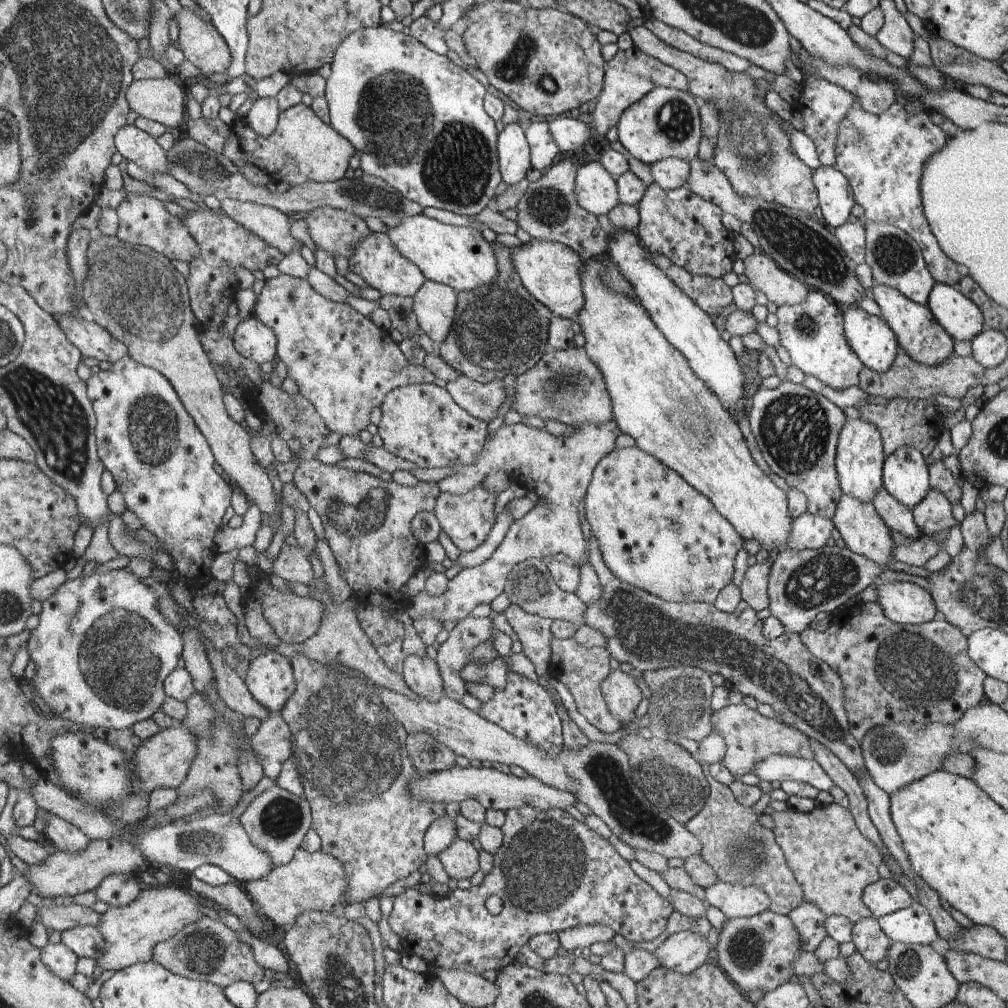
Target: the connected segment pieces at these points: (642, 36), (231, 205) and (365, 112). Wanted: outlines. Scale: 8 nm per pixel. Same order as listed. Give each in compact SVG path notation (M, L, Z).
M644 25L630 27L627 33L638 50L683 72L690 81L688 92L711 102L719 122L719 133L713 140L715 155L712 162L728 177L734 192L743 197L774 201L814 216L814 210L819 205L813 183L814 170L792 151L788 135L790 126L782 125L782 120L778 126L775 118L771 118L774 113L768 108L768 100L760 96L760 84L756 84L756 79L745 73L730 72L721 64L709 63L675 49Z
M224 199L221 207L232 220L263 237L269 245L280 249L285 256L294 247L302 246L302 242L290 234L292 222L288 215L277 208L238 199Z
M378 25L354 31L344 39L331 62L331 74L327 79L324 97L329 106L332 126L362 154L359 167L364 174L380 177L424 209L434 207L456 214L474 216L483 211L484 208L491 206L495 198L496 186L503 179L502 173L498 170L499 154L496 154L496 140L499 140L498 130L494 126L494 120L482 108L482 98L485 97L485 94L486 88L478 82L478 79L474 80L464 68L458 68L456 64L452 64L446 55L436 54L411 34L404 34L403 31L396 32L390 28L385 28L384 25Z

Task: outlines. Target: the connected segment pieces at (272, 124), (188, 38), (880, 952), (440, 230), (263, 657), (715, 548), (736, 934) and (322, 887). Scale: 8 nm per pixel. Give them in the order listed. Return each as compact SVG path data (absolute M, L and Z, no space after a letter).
M256 97L253 105L244 113L248 125L252 127L256 133L260 134L260 136L265 137L274 132L281 110L276 97Z
M182 7L174 15L179 28L179 49L186 59L201 72L226 72L230 64L230 49L227 41L211 21L204 21L188 7Z
M870 916L853 923L853 937L857 951L871 963L880 962L887 956L892 944L889 936L880 928L878 919Z
M420 213L403 219L399 226L391 228L386 235L391 237L391 241L408 260L419 265L428 280L451 286L458 294L491 285L499 279L499 263L494 245L486 241L482 233L474 227L444 224Z
M268 650L255 654L244 679L256 700L274 714L282 712L294 694L294 675L295 670L284 656Z
M636 445L627 449L616 448L610 455L606 455L599 466L596 467L595 476L592 479L591 486L588 487L588 494L584 499L584 508L586 509L586 520L589 527L596 537L600 554L603 556L607 567L611 569L616 577L619 577L624 583L628 583L650 594L656 595L665 601L677 603L705 602L715 604L718 593L732 580L734 574L734 558L738 554L738 550L742 548L740 544L744 542L740 538L740 533L732 526L731 521L725 518L719 509L712 504L712 501L704 496L693 485L688 484L684 477L673 468L668 468L663 461L653 457L650 453L645 453L643 449L639 449Z
M770 910L759 915L726 919L718 935L715 952L725 972L746 992L763 990L765 993L792 980L792 964L804 951L800 933L790 915L782 915Z
M299 849L290 863L276 866L263 879L247 882L246 893L262 915L287 929L295 925L296 919L305 912L332 913L336 904L344 905L348 885L343 861L322 850Z

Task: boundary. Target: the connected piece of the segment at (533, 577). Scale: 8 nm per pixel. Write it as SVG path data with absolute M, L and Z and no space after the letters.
M529 558L515 564L506 581L504 592L511 598L512 603L522 607L526 612L552 620L569 620L577 626L585 624L583 616L588 606L575 592L562 591L553 581L550 569L544 560Z

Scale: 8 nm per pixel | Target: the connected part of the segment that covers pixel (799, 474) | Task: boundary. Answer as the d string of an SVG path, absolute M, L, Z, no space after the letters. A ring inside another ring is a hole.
M791 381L775 389L761 387L752 396L750 430L768 466L789 486L807 496L807 512L832 518L844 494L835 467L839 434L846 420L844 411L821 393Z

